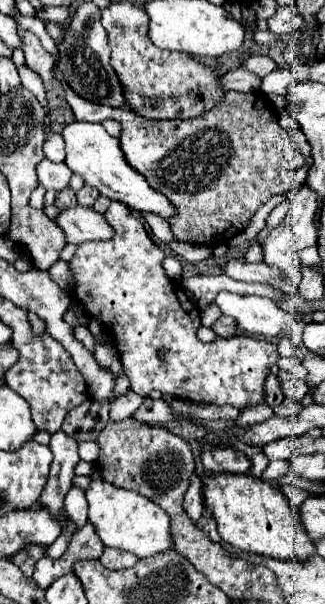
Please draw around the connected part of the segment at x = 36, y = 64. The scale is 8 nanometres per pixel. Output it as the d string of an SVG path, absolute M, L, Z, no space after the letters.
M18 29L20 37L24 39L24 55L26 55L26 65L40 75L42 83L44 83L44 89L50 91L54 87L54 73L52 73L52 67L54 67L54 59L42 49L40 41L36 35L32 33L26 33L24 29Z

